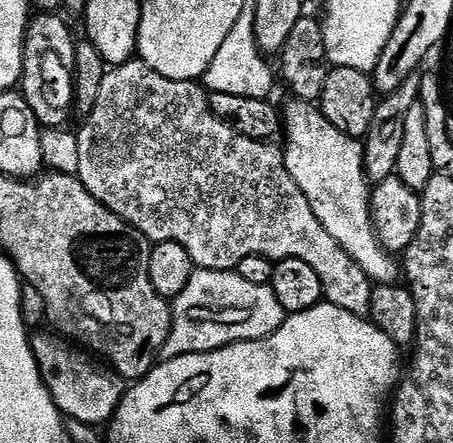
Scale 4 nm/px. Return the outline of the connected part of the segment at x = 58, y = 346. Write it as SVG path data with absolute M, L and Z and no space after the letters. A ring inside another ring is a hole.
M37 330L32 333L33 357L41 371L43 382L62 417L70 421L73 419L73 422L81 426L108 425L116 414L117 407L121 405L123 395L121 377L100 363L92 364L88 360L90 357L80 347L74 346L70 341L52 331L49 331L50 333L45 331Z

